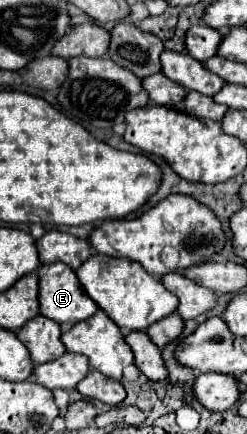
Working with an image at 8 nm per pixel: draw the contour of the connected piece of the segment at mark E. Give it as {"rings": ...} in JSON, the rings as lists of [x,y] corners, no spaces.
{"rings":[[[51,263],[51,265],[41,265],[37,271],[39,275],[39,303],[41,303],[41,315],[57,321],[59,325],[75,325],[79,321],[89,319],[95,315],[99,305],[83,291],[77,273],[67,267],[65,263]]]}

